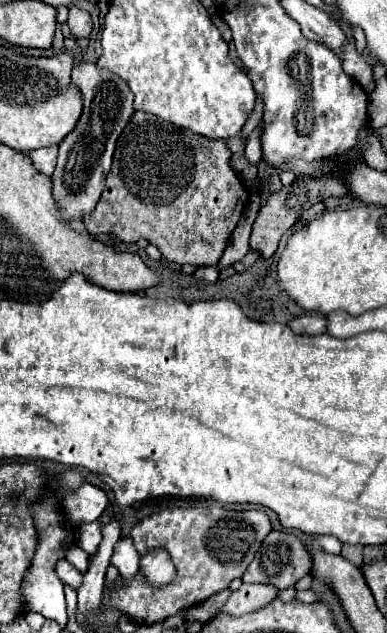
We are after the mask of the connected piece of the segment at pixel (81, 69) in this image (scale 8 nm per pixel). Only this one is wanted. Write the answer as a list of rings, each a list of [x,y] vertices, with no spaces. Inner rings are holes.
[[[79,63],[73,69],[73,83],[83,91],[83,115],[77,127],[59,145],[59,159],[53,173],[55,201],[65,217],[89,215],[105,187],[107,173],[111,169],[111,157],[117,137],[133,115],[133,93],[127,83],[107,69],[99,69],[95,63]]]

